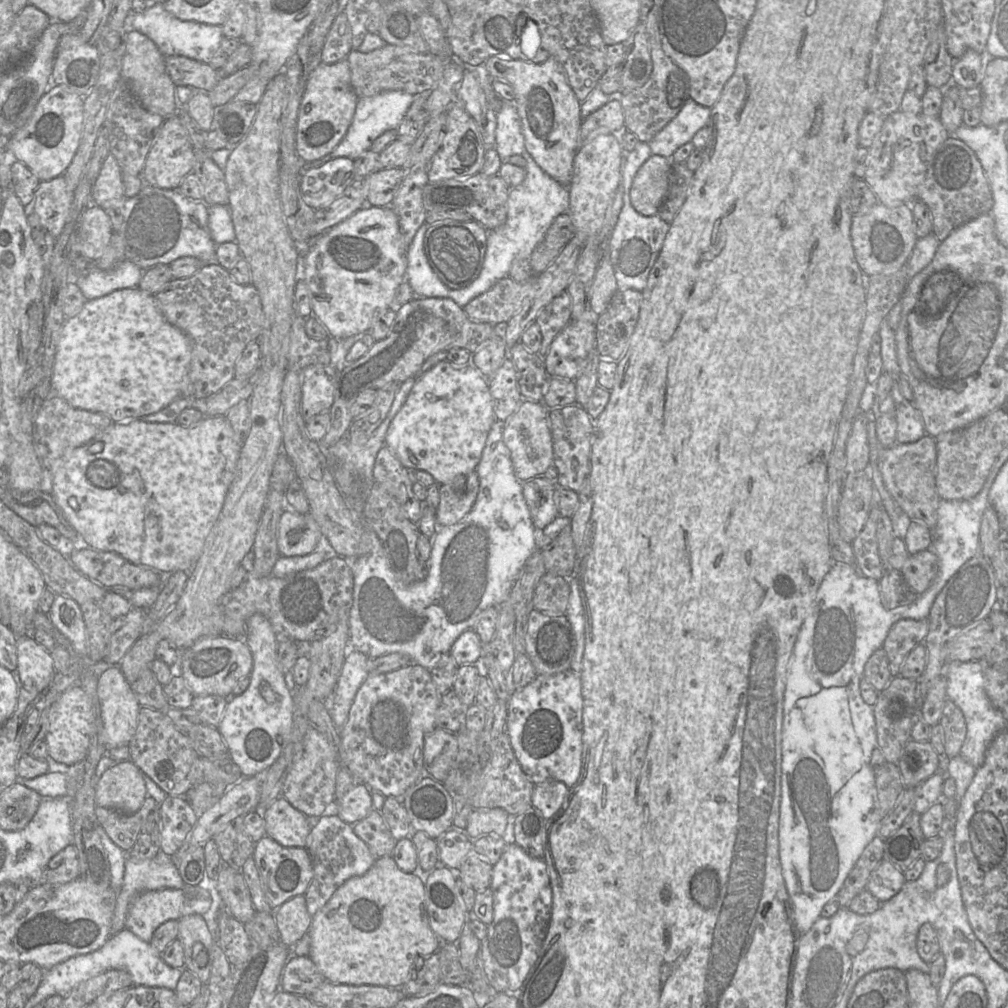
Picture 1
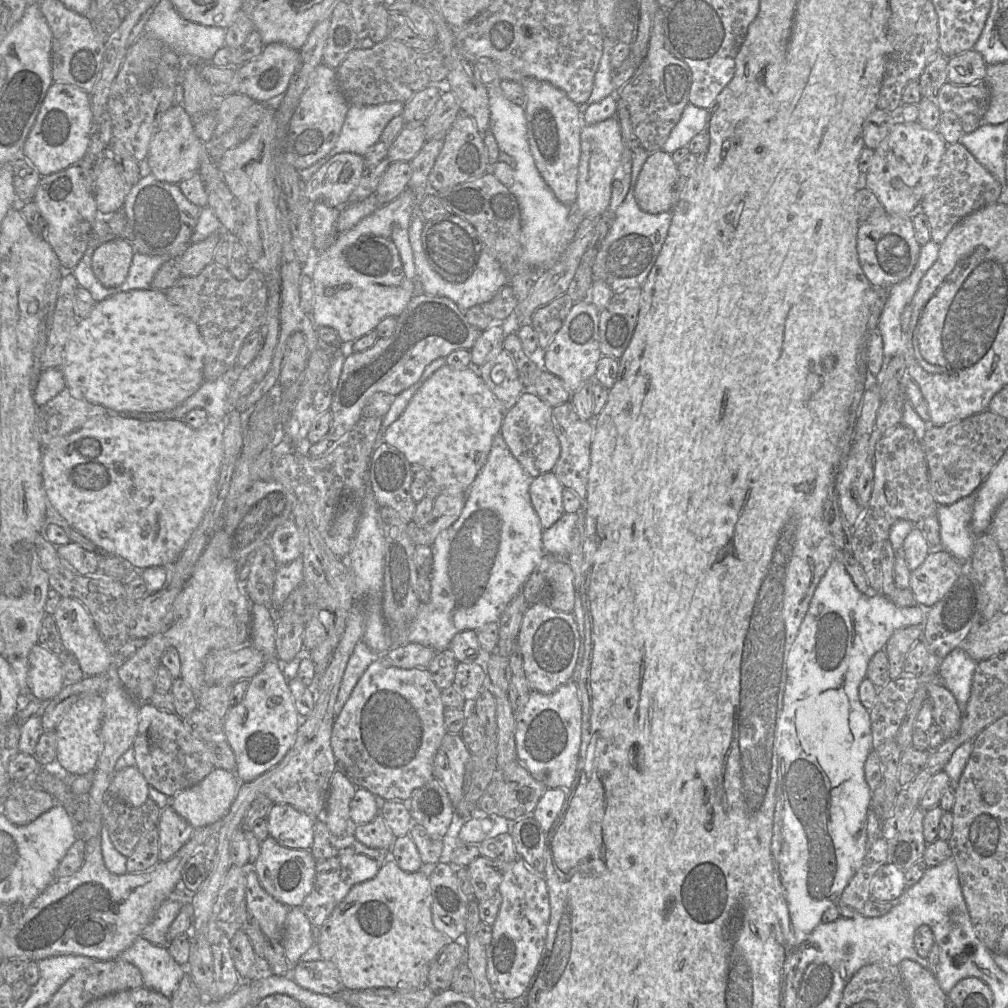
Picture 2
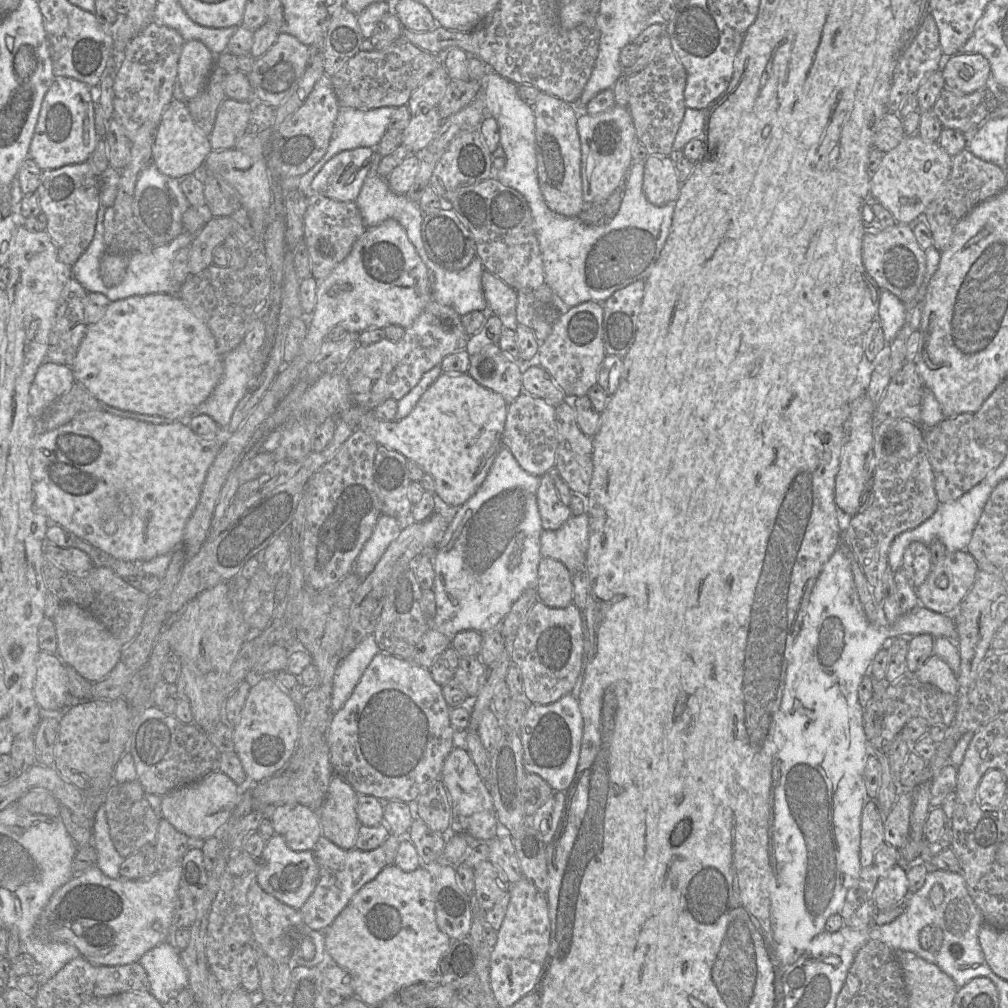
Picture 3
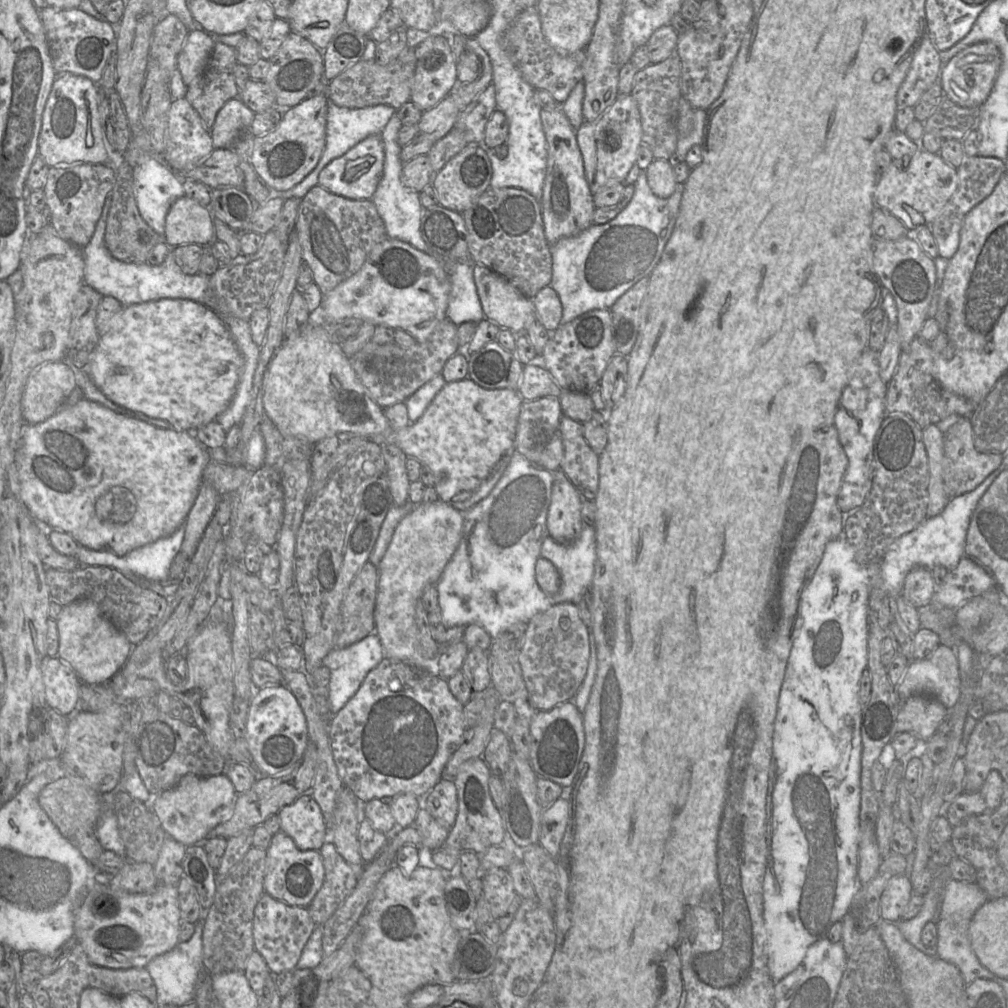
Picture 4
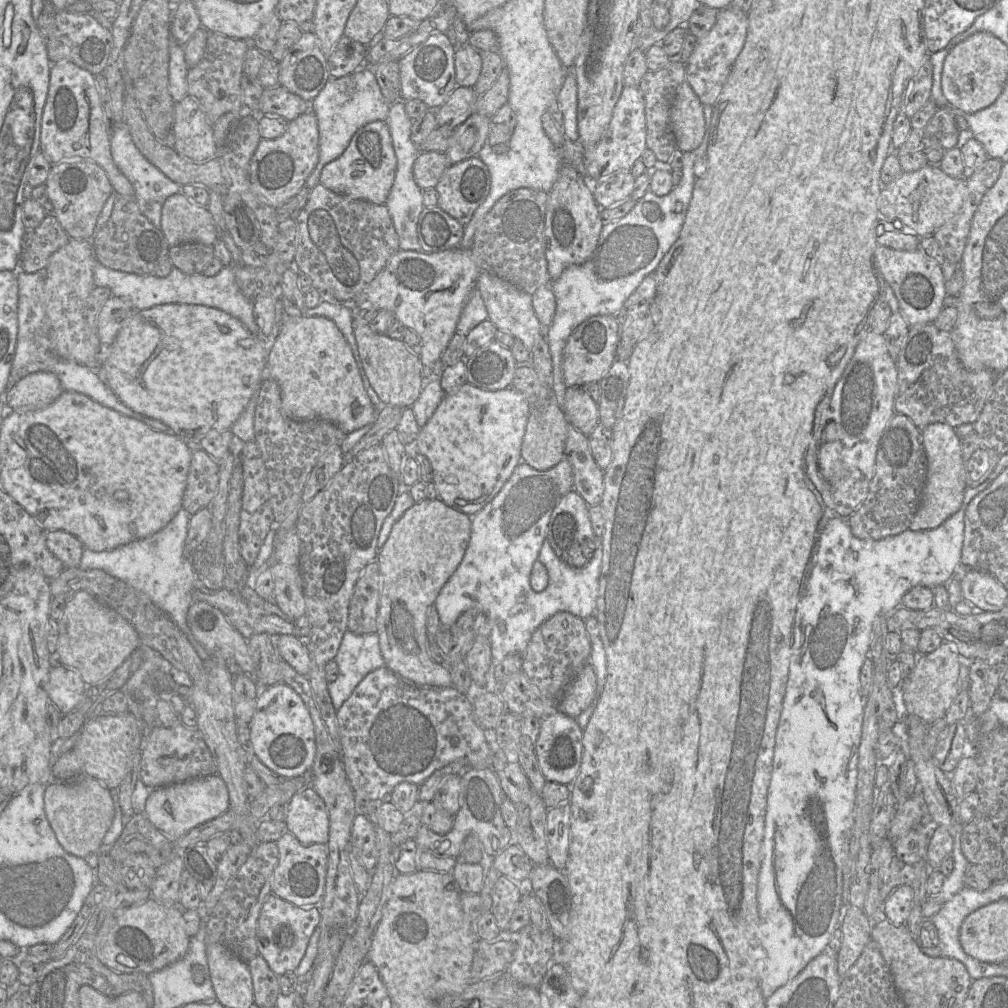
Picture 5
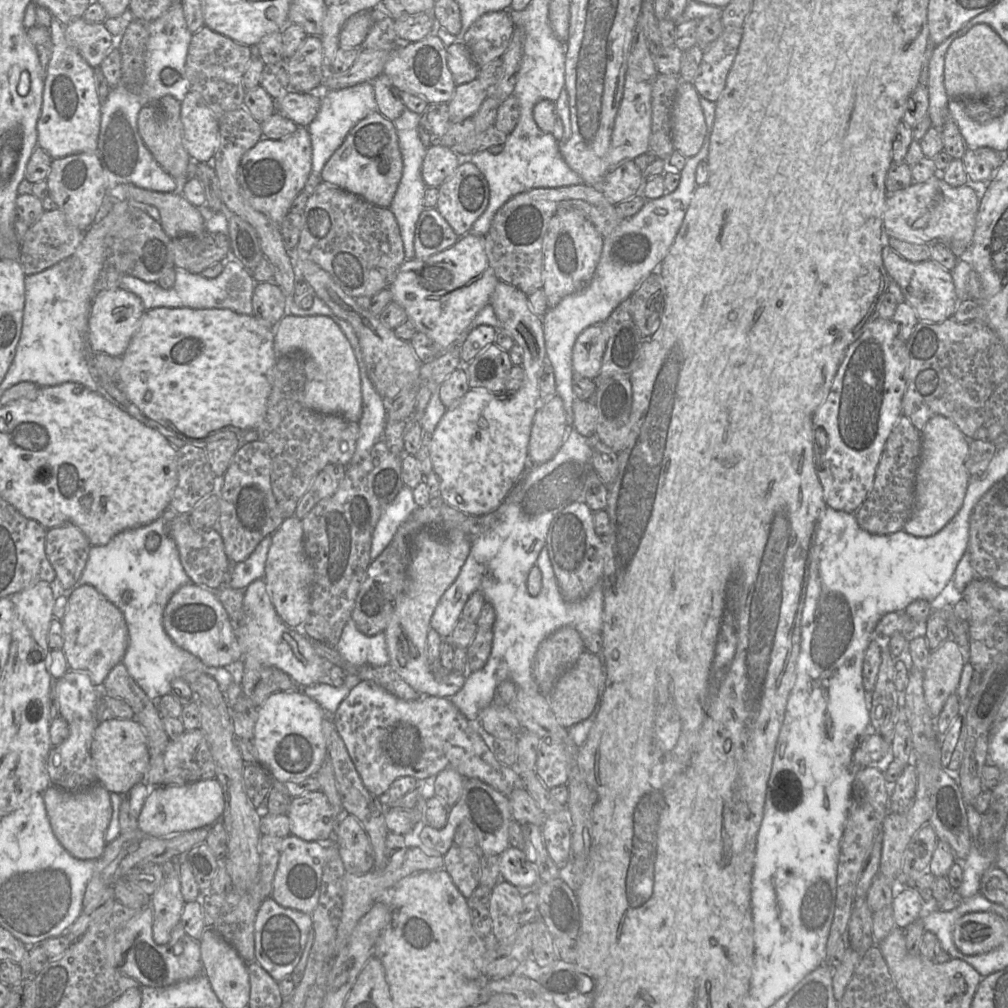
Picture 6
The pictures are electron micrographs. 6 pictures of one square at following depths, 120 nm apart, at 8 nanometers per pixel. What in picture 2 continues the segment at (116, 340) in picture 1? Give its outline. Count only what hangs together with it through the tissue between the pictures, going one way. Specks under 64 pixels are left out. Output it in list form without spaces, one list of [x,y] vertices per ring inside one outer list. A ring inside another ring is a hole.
[[[133,289],[96,302],[89,315],[78,320],[67,341],[60,369],[76,398],[115,413],[160,413],[180,405],[203,384],[205,351],[198,326],[168,300],[165,291]]]

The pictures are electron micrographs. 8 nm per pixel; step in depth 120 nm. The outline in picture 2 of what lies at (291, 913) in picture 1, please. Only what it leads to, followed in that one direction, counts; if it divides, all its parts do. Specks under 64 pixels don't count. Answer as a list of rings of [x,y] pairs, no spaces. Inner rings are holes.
[[[301,906],[289,908],[282,945],[290,965],[296,965],[300,957],[312,946],[312,924],[303,912]]]

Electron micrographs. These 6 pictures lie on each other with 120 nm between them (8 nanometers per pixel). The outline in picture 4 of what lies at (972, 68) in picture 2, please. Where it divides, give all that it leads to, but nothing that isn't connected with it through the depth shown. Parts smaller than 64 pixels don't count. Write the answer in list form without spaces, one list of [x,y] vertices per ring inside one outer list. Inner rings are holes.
[[[980,42],[964,48],[940,68],[939,81],[943,96],[961,107],[980,107],[989,97],[1001,65],[1001,52],[992,42]]]

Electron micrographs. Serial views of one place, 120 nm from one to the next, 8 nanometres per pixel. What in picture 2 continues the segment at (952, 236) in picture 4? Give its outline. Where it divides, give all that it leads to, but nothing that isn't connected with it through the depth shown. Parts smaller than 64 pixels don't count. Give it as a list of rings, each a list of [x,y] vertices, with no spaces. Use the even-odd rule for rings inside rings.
[[[960,142],[948,144],[932,187],[923,196],[920,210],[930,224],[931,239],[941,244],[950,230],[969,214],[999,201],[1003,190],[994,176],[984,168]]]

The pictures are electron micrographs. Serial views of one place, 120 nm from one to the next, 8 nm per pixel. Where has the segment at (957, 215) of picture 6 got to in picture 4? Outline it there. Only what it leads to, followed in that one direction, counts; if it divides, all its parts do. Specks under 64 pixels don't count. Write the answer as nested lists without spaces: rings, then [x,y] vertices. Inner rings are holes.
[[[923,149],[912,157],[893,159],[878,178],[874,200],[875,204],[887,209],[908,229],[929,226],[941,212],[958,186],[956,168],[946,163],[939,154]]]

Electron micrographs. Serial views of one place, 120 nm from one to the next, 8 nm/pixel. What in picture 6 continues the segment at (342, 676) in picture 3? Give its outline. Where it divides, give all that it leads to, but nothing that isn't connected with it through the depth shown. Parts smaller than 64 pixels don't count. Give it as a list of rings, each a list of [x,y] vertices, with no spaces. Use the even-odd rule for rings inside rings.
[[[352,618],[347,621],[335,649],[353,667],[365,664],[373,666],[389,664],[384,631],[367,636],[357,629]],[[348,673],[341,687],[334,687],[325,682],[302,687],[306,695],[314,699],[326,715],[334,715],[342,701],[361,680],[354,673]]]

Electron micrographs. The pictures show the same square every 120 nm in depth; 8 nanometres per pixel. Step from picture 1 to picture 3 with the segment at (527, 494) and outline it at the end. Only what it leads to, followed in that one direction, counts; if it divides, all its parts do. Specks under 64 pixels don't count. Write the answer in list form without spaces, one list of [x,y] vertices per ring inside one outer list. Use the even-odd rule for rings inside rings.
[[[556,467],[540,477],[537,503],[545,530],[559,529],[571,516],[571,490]]]

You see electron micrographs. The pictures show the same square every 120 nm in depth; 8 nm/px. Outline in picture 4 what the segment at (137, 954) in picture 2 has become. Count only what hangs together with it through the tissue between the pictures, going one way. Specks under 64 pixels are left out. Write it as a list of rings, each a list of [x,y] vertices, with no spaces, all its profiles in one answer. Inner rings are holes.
[[[202,913],[201,918],[194,923],[195,931],[186,942],[179,942],[172,950],[153,958],[146,969],[152,977],[156,986],[156,1004],[172,1004],[182,1006],[194,1002],[197,978],[203,966],[202,933],[205,924],[206,914]]]

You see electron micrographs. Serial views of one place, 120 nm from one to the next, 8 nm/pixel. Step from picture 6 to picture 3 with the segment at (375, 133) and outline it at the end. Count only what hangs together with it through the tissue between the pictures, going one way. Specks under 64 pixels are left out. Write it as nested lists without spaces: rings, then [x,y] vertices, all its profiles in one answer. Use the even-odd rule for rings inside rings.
[[[374,148],[346,150],[332,157],[318,172],[310,192],[341,202],[355,202],[374,162]]]

